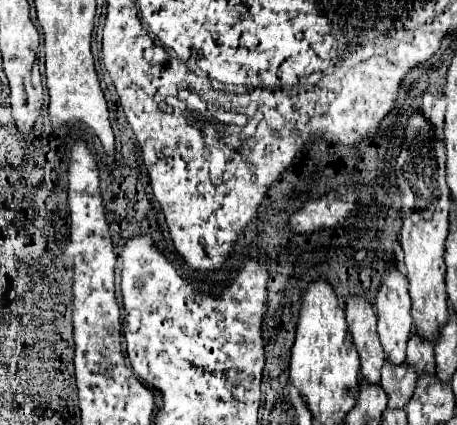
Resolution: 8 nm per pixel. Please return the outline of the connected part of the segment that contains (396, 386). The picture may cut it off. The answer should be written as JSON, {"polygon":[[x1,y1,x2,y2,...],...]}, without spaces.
{"polygon":[[386,359,382,365,380,385,388,393,388,407,392,407,392,409,404,407,414,393,416,371,412,367,408,367,408,363,396,365]]}

